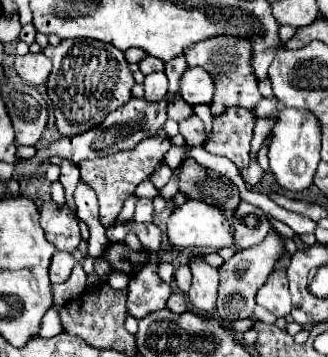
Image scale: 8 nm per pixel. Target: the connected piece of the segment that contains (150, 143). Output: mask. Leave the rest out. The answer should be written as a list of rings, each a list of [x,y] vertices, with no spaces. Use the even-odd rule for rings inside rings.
[[[154,135],[154,137],[146,137],[132,151],[122,151],[122,153],[114,153],[108,157],[80,163],[80,179],[86,181],[96,191],[98,201],[102,203],[102,225],[104,227],[114,225],[116,215],[120,213],[124,201],[130,195],[134,195],[134,189],[138,187],[140,181],[148,179],[154,173],[154,169],[158,167],[160,159],[164,157],[168,149],[170,149],[170,139],[162,135]]]

